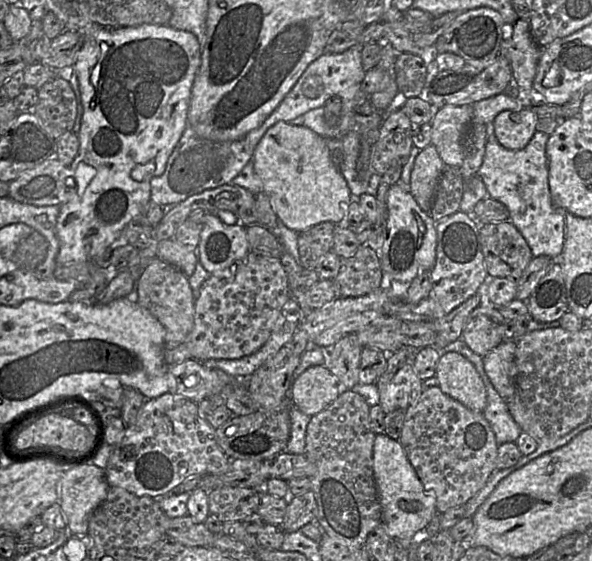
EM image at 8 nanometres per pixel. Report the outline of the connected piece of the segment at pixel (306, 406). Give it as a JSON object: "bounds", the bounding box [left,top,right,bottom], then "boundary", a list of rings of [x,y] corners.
{"bounds":[291,366,343,417],"boundary":[[[311,366],[293,380],[291,402],[313,417],[327,408],[343,390],[337,377],[325,366]]]}

